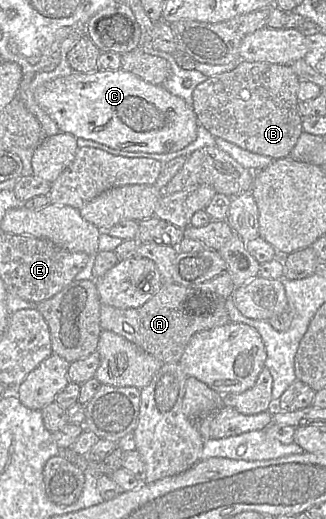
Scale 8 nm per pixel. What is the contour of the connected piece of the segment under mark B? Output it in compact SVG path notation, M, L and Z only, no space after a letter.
M240 60L233 70L214 75L212 77L208 77L204 82L197 85L193 91L192 107L198 119L199 125L206 128L215 138L222 138L250 152L269 156L273 160L282 159L290 155L290 152L296 145L298 138L303 132L303 117L299 113L299 100L297 97L299 83L299 77L294 73L294 71L291 69L289 65L273 64L270 62L249 62L245 60Z

